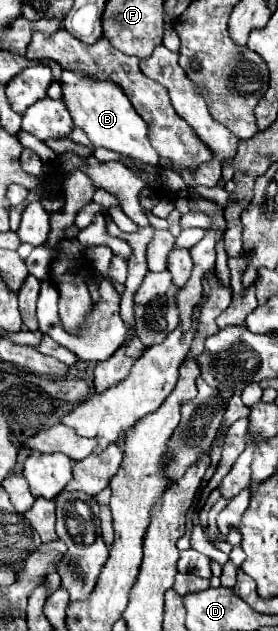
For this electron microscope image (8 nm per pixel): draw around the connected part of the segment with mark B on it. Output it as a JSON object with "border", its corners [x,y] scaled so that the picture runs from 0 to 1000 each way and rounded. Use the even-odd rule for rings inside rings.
{"border":[[[230,111],[223,146],[230,146],[223,158],[237,162],[266,197],[309,209],[309,216],[324,219],[338,231],[360,231],[424,244],[453,244],[518,263],[583,266],[576,250],[532,219],[532,197],[489,181],[453,149],[410,130],[360,130],[345,124],[302,124],[273,114]]]}

